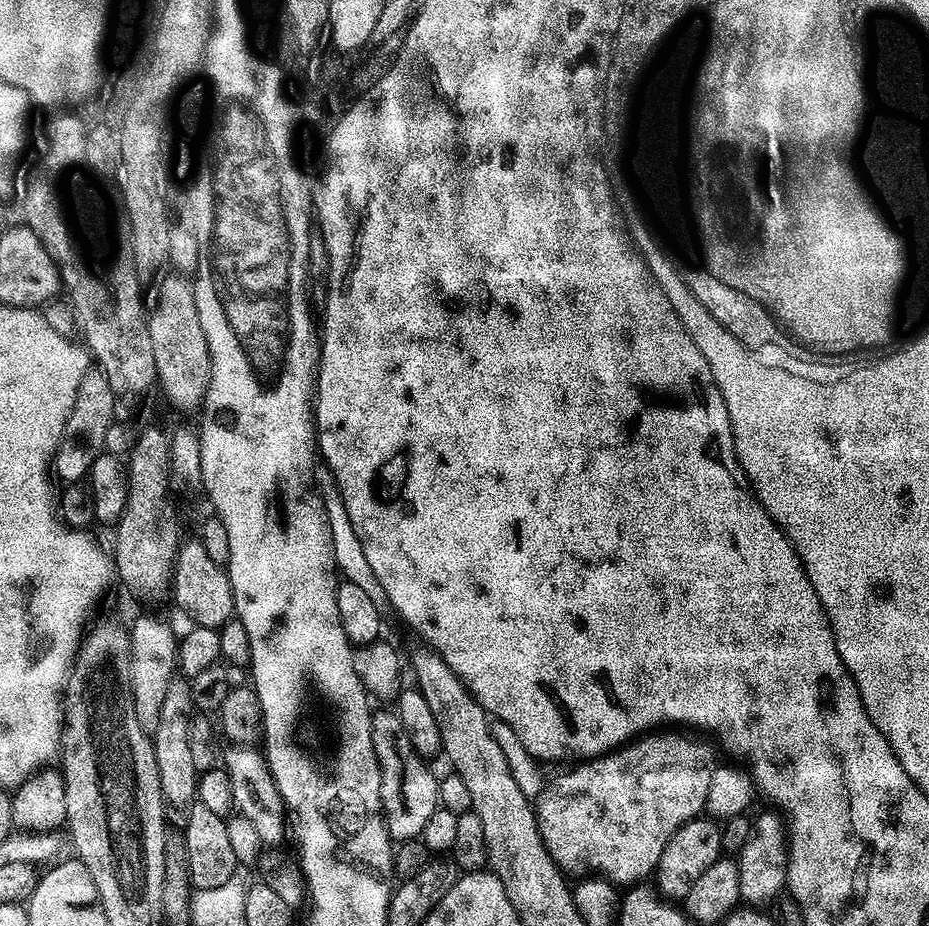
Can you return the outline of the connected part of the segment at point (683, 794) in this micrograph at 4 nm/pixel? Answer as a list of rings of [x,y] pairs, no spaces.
[[[660,734],[641,735],[619,750],[585,759],[577,763],[577,768],[562,773],[553,784],[545,783],[540,789],[534,800],[536,825],[561,872],[575,878],[599,874],[617,886],[639,885],[655,873],[662,850],[666,850],[666,842],[673,834],[704,812],[706,786],[710,786],[714,767],[711,750],[684,736],[656,735]]]

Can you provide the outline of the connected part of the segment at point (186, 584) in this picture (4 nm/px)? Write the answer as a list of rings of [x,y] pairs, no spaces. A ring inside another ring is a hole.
[[[192,538],[189,544],[184,542],[179,545],[172,570],[170,596],[176,599],[177,606],[192,619],[191,623],[197,628],[218,630],[227,620],[233,619],[236,611],[227,571],[216,564],[206,550],[202,550],[196,538]]]

